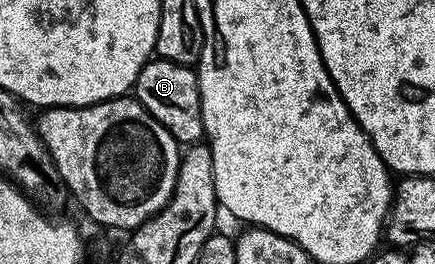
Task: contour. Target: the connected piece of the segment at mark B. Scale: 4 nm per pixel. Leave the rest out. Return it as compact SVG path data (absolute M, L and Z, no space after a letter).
M156 57L141 68L133 87L133 94L180 144L195 144L204 137L199 76L192 67Z

